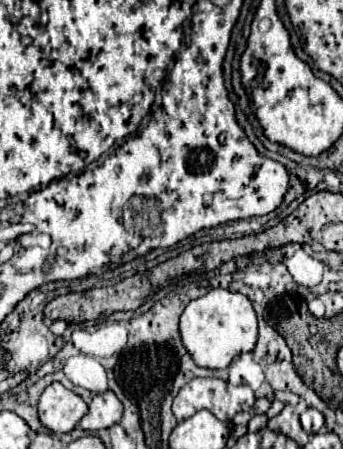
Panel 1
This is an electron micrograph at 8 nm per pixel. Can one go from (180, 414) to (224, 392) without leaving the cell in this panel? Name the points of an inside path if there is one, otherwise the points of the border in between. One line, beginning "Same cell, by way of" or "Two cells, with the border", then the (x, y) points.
Same cell, by way of (181, 401), (189, 396), (206, 384)

